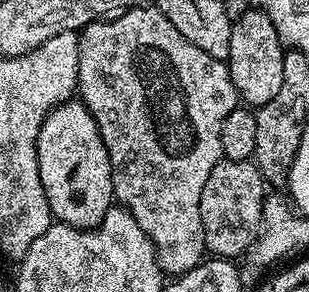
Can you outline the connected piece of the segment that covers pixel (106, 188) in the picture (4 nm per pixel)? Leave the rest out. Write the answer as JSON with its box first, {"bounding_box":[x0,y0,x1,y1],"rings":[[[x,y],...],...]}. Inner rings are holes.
{"bounding_box":[38,98,115,228],"rings":[[[71,98],[66,103],[56,106],[44,118],[38,135],[38,165],[40,166],[40,186],[44,186],[44,194],[48,198],[51,217],[59,224],[67,224],[73,228],[96,228],[115,203],[112,186],[112,166],[108,158],[108,150],[100,138],[100,130],[96,126],[96,118],[92,118],[81,99]]]}

